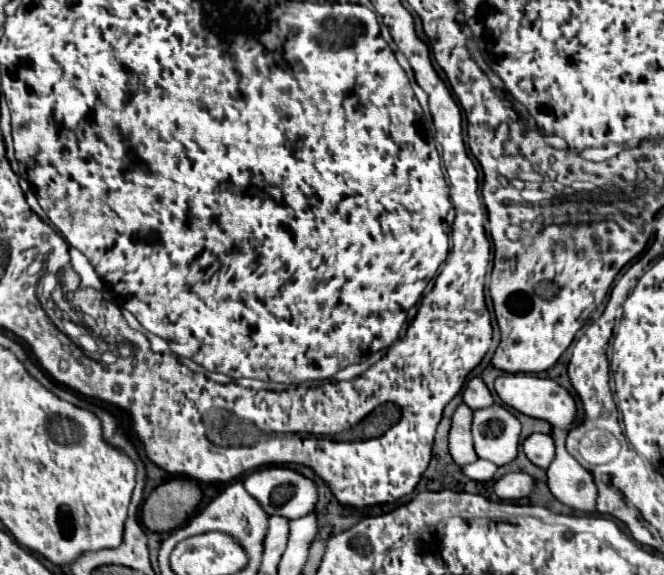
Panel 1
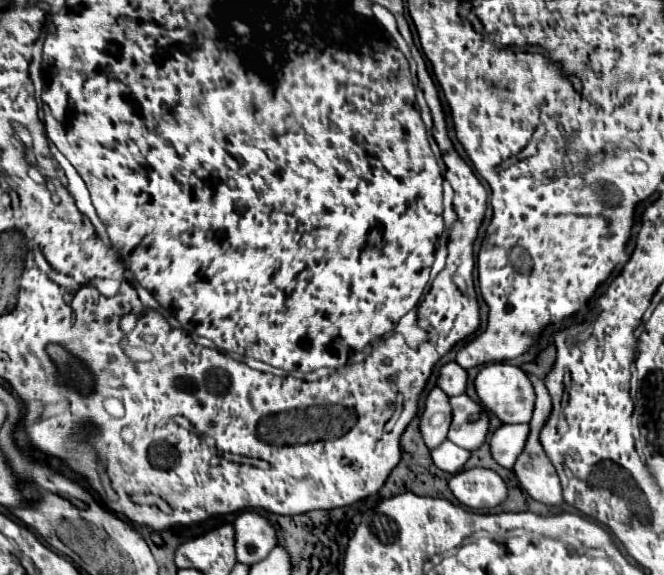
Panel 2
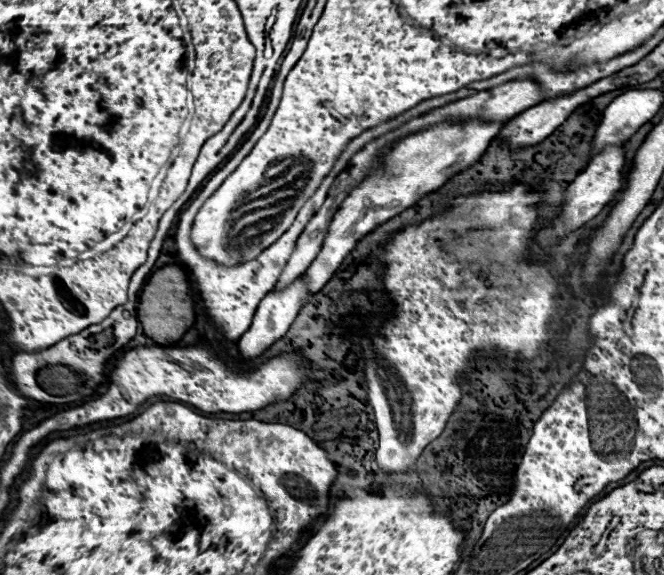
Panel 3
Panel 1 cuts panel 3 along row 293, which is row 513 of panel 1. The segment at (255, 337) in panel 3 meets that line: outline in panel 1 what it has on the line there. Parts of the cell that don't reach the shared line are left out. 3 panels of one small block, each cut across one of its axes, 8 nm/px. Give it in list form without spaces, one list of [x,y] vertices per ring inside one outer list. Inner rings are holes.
[[[266,466],[266,468],[254,470],[252,474],[246,476],[244,488],[250,496],[254,496],[262,504],[262,508],[270,516],[278,514],[278,516],[286,516],[288,520],[314,512],[316,502],[318,502],[318,486],[310,478],[290,470],[286,466]]]

